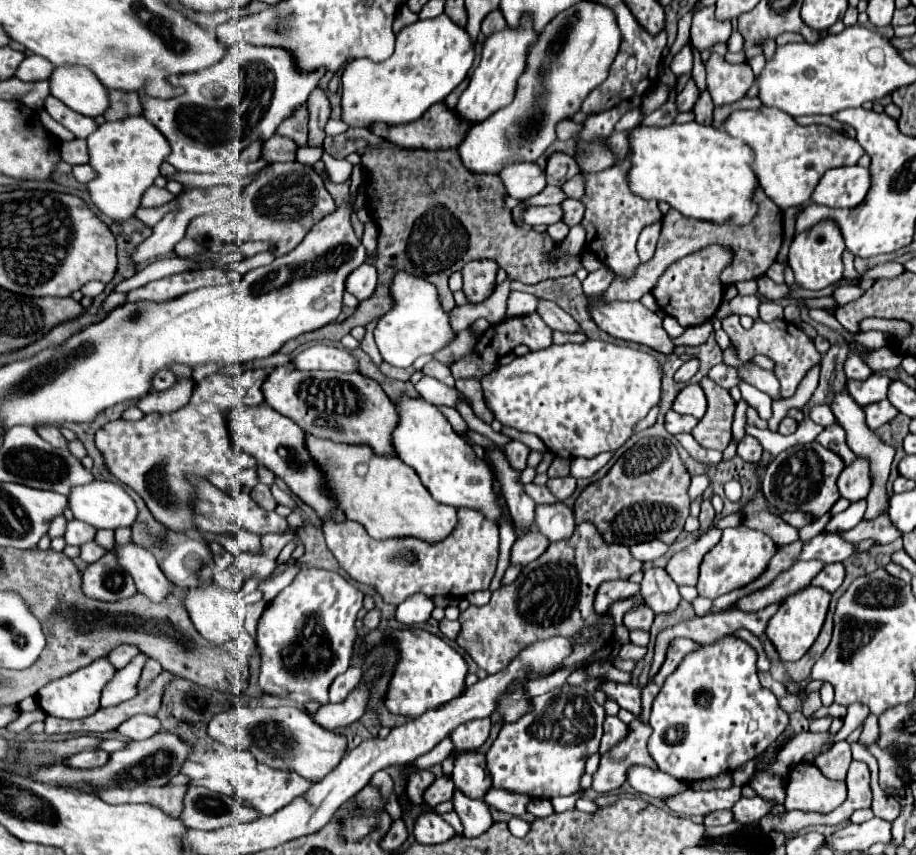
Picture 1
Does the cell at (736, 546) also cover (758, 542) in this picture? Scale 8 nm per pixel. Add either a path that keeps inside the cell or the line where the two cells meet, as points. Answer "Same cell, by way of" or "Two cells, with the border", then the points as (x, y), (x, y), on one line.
Same cell, by way of (747, 541)

